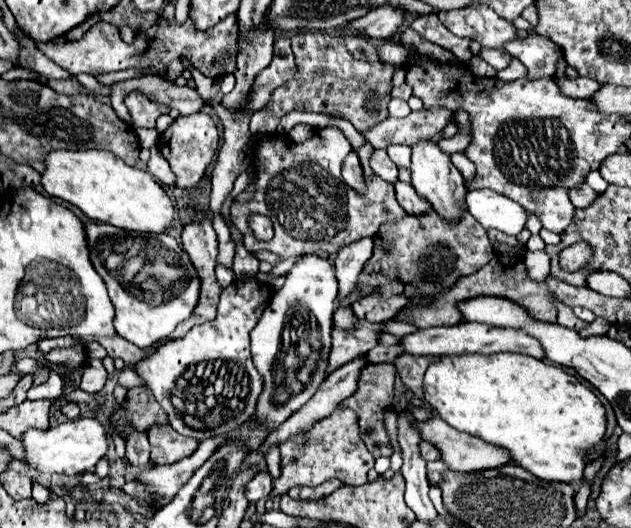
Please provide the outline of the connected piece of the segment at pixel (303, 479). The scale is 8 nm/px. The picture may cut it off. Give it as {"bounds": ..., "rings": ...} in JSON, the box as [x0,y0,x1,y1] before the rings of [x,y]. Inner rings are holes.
{"bounds":[270,407,374,499],"rings":[[[336,407],[328,417],[316,421],[308,431],[302,431],[296,437],[290,437],[288,441],[284,441],[280,445],[280,453],[282,453],[282,467],[280,467],[282,475],[274,481],[270,499],[274,495],[288,493],[288,489],[292,489],[296,485],[320,485],[334,477],[340,479],[344,485],[364,485],[368,471],[374,467],[374,457],[372,457],[372,453],[368,453],[364,441],[360,439],[360,433],[358,433],[358,415],[352,409],[342,409],[342,407]]]}

